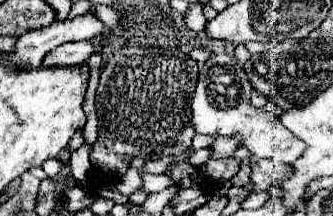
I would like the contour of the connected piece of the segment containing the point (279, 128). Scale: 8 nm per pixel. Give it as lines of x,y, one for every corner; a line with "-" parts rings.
227,53
211,55
199,69
199,83
191,101
193,125
197,133
203,135
241,135
243,147
253,153
254,159
275,159
283,163
293,163
305,149
305,143
297,139
279,119
251,105
251,81
243,71
243,65

